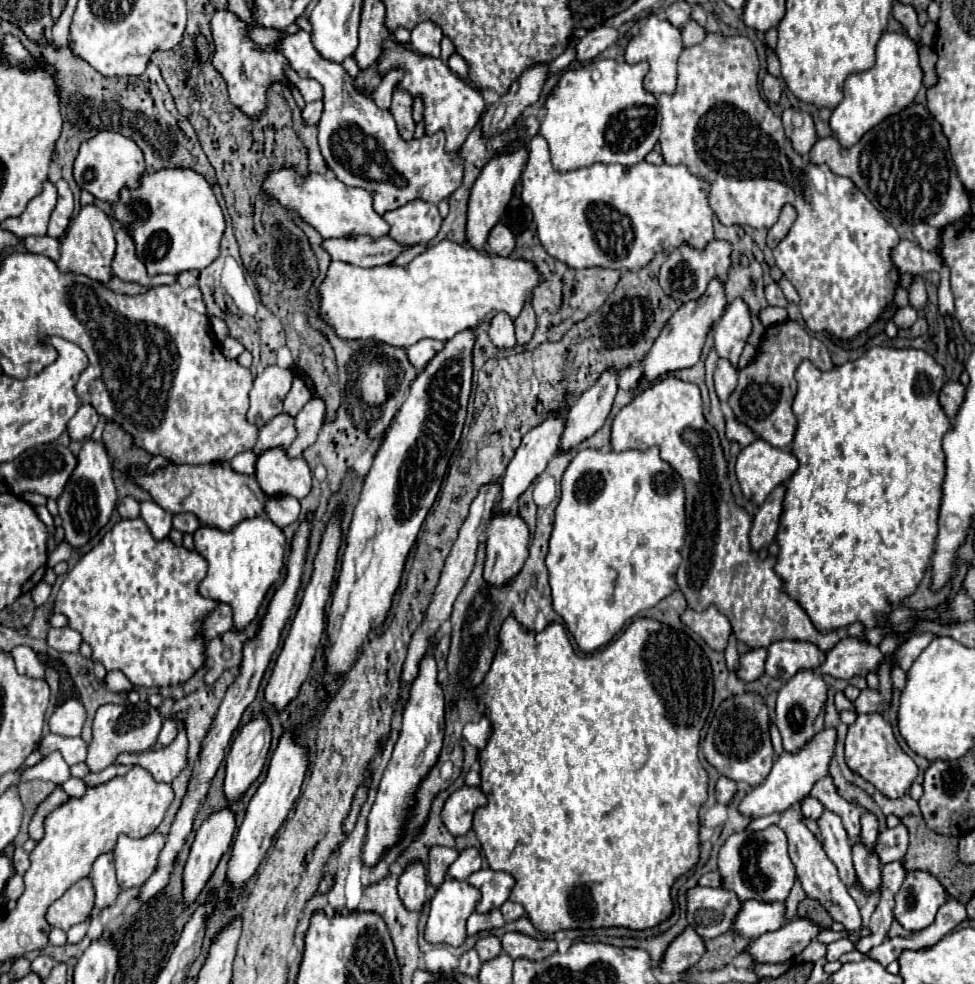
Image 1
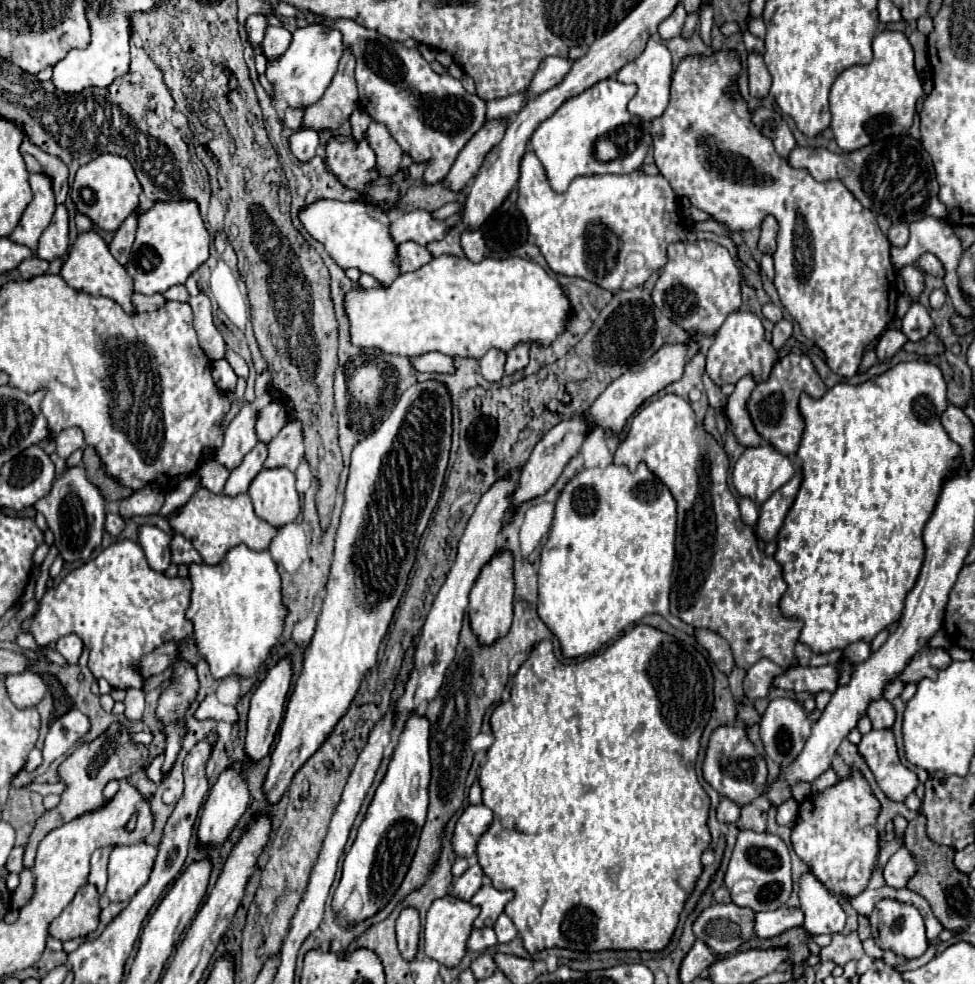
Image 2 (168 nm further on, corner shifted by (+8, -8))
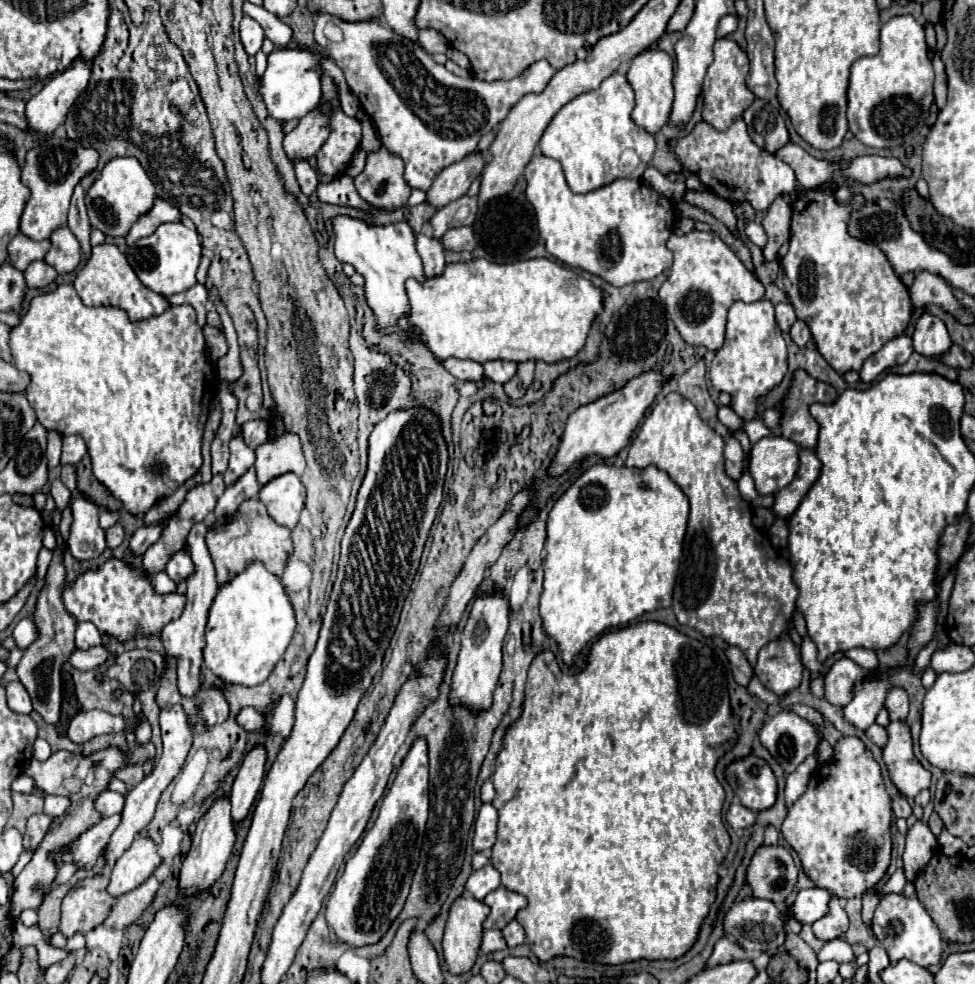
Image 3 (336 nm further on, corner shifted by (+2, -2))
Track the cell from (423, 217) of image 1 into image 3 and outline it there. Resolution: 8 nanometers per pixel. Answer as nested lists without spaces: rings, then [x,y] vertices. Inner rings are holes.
[[[460,197],[444,207],[440,207],[434,217],[430,219],[430,225],[434,229],[434,237],[442,239],[450,229],[462,227],[462,225],[472,226],[476,220],[476,197]]]

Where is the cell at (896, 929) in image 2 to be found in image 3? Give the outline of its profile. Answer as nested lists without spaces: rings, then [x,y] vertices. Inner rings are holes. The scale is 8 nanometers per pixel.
[[[884,895],[874,911],[872,919],[872,931],[880,945],[886,949],[888,957],[892,963],[898,959],[908,959],[920,967],[936,965],[942,955],[942,937],[940,929],[924,909],[924,905],[916,897],[906,897],[906,895]]]

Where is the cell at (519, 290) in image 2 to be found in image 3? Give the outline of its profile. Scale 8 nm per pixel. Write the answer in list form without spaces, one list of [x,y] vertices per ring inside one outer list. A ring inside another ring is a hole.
[[[472,259],[462,263],[448,263],[442,275],[426,277],[424,281],[408,279],[406,291],[410,311],[398,317],[398,327],[404,331],[418,331],[422,343],[440,359],[458,357],[486,363],[492,359],[506,361],[560,361],[574,357],[590,331],[590,323],[602,311],[602,291],[590,281],[578,277],[570,267],[550,259],[524,259],[514,263],[492,263],[488,259]]]

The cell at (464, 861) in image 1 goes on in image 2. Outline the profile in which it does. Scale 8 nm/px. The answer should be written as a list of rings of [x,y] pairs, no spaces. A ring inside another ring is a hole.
[[[472,865],[462,877],[458,877],[454,883],[452,883],[452,891],[454,895],[458,895],[460,899],[464,901],[470,901],[474,897],[474,893],[482,887],[482,867],[480,865]]]

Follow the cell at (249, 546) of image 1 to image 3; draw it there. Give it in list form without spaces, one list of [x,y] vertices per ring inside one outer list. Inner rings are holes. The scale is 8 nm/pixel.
[[[252,561],[230,581],[218,585],[204,631],[204,665],[228,683],[260,685],[284,655],[294,627],[294,607],[282,581],[270,573],[264,563]]]

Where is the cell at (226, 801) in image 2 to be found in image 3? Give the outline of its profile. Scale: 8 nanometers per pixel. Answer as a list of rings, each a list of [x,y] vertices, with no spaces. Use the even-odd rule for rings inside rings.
[[[226,795],[218,797],[212,807],[204,813],[204,817],[198,821],[196,831],[192,835],[192,849],[188,851],[182,869],[180,869],[180,891],[182,895],[192,895],[200,889],[208,889],[224,871],[226,861],[232,853],[232,847],[236,843],[236,827],[238,823],[234,821],[230,813],[230,799]]]

